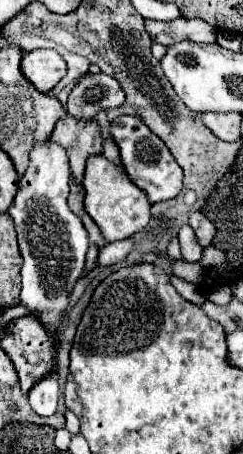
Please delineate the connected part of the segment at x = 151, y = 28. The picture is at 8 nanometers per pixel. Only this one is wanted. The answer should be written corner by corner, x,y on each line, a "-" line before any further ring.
183,16
177,20
171,20
171,22
145,20
145,30
153,42
163,44
163,46
173,46
183,40
215,42
215,36
217,36
217,32
203,20
197,20
197,18
187,20

